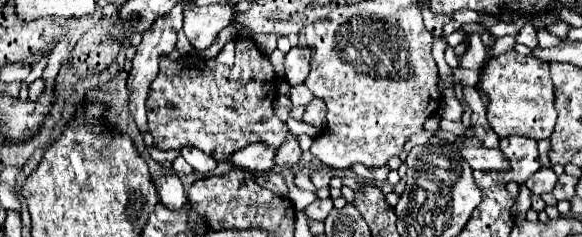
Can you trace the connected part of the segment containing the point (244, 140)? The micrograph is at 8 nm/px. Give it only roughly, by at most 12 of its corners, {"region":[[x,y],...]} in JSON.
{"region":[[247,35],[233,67],[161,59],[157,149],[215,161],[289,131],[273,65]]}

